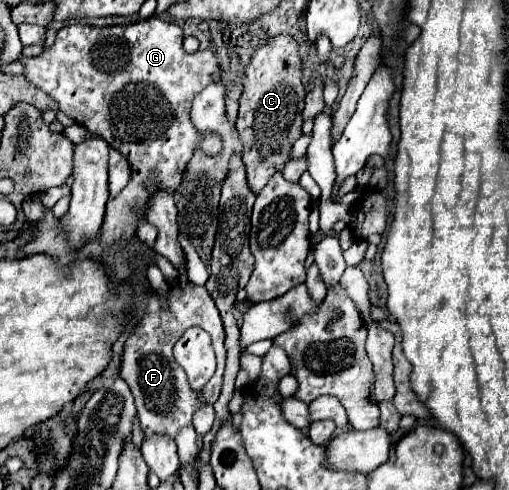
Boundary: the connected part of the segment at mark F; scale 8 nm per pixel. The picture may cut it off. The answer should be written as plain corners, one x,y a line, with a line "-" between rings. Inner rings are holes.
192,282
170,286
164,308
162,308
160,296
156,292
150,294
150,298
146,302
146,312
144,312
140,324
136,326
136,330
128,336
128,340
124,344
122,368
120,368
120,378
124,378
128,382
132,394
134,394
144,436
166,434
166,436
174,438
182,426
192,424
192,414
198,406
198,394
192,392
186,372
176,364
176,360
172,356
174,344
180,340
180,336
190,326
200,326
212,336
212,346
214,346
216,360
218,360
216,374
204,386
202,396
206,398
208,404
214,404
220,396
224,360
226,360
224,328
222,328
222,320
216,310
216,304
214,304
212,296
208,294
208,290
204,286
196,286

